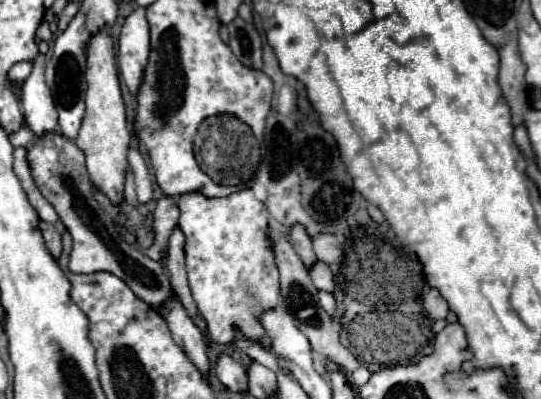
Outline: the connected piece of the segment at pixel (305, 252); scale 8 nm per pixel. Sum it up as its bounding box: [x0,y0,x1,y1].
[289,224,317,268]

